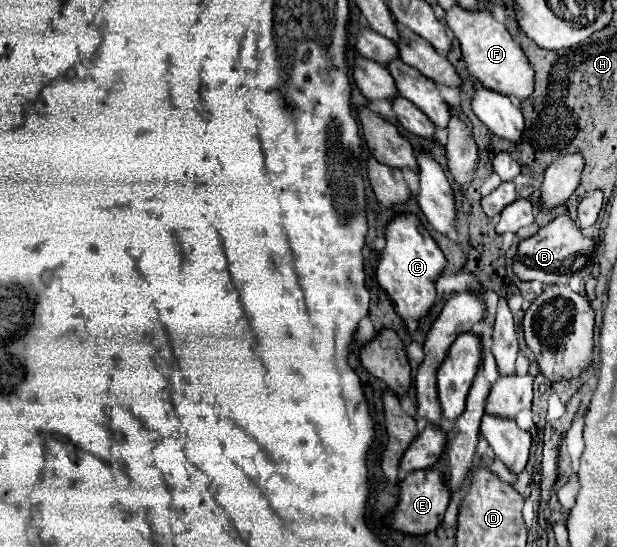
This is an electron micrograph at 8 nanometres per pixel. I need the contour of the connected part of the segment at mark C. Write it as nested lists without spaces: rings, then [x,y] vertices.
[[[401,216],[395,218],[385,230],[387,246],[381,252],[381,260],[377,266],[377,282],[391,296],[395,312],[403,320],[421,320],[429,316],[431,308],[437,302],[435,282],[443,274],[445,256],[441,248],[435,244],[431,234],[421,228],[417,216]]]

